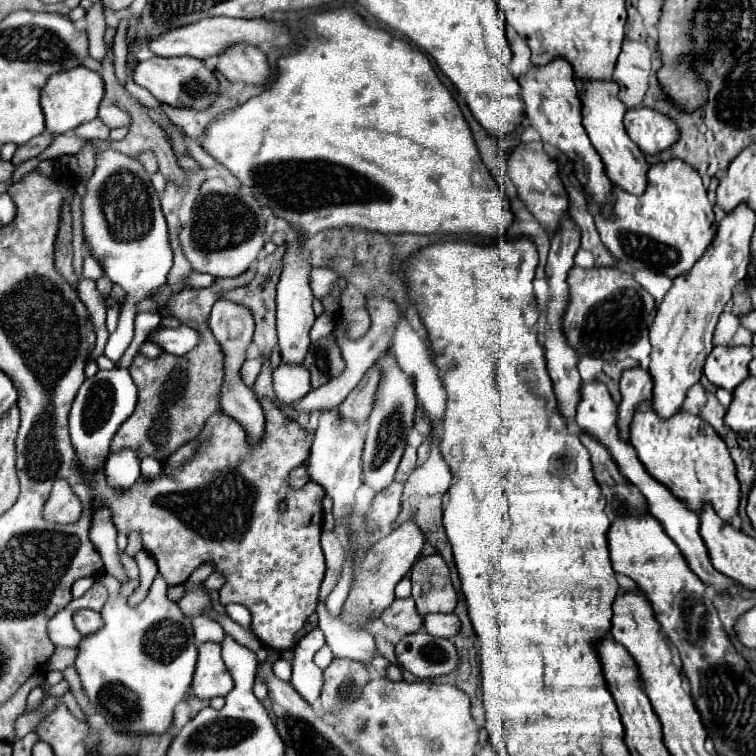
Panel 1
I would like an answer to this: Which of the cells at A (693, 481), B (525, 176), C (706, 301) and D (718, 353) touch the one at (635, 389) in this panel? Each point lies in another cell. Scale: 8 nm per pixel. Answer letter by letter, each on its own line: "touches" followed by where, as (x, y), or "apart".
A: touches (632, 419)
B: apart
C: touches (652, 384)
D: apart

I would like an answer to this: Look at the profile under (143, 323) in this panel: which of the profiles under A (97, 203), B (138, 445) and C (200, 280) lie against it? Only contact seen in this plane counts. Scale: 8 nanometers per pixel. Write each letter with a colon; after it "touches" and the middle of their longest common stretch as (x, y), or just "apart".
A: touches (131, 340)
B: touches (132, 359)
C: apart

